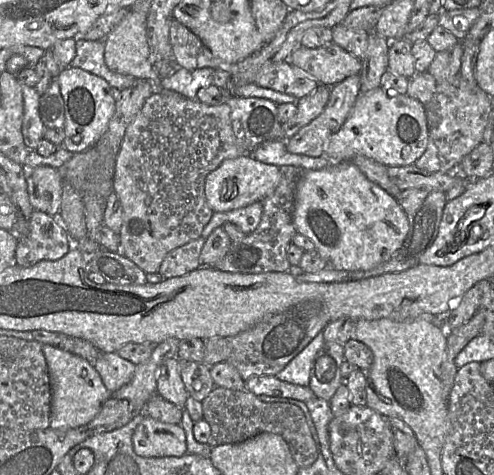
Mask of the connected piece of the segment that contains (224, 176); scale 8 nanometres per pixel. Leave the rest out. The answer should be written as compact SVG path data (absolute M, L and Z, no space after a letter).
M252 155L225 159L205 180L205 197L213 212L226 212L263 201L280 182L279 167L256 160Z

